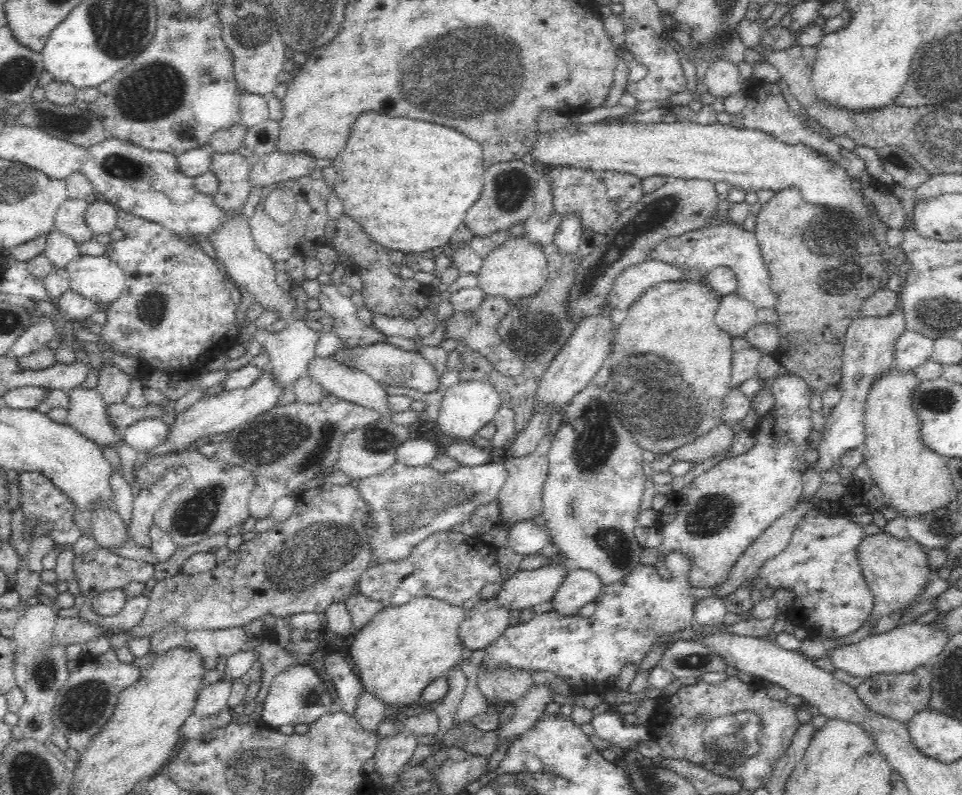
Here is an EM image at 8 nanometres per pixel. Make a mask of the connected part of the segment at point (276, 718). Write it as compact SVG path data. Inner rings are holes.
M294 662L286 670L274 676L263 702L261 720L269 727L278 728L284 724L308 724L311 725L322 715L330 713L330 705L333 700L326 689L327 682L322 681L316 670L305 665L305 662Z

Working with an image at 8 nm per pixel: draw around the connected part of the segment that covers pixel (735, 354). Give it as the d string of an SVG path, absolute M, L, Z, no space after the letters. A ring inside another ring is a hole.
M745 336L733 337L731 384L738 388L742 382L757 377L757 369L764 353L754 348Z

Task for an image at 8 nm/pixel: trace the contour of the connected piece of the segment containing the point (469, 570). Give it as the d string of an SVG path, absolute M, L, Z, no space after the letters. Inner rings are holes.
M438 531L419 542L404 560L372 564L360 575L356 592L377 600L384 607L406 604L417 596L462 606L469 598L478 599L484 586L500 580L496 550L497 547L483 542L469 531Z

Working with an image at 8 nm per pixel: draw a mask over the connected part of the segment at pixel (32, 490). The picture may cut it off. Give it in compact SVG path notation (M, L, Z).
M20 472L20 509L22 509L23 521L32 521L36 525L52 523L52 531L47 534L58 544L71 546L81 535L81 528L77 525L75 517L77 516L74 500L61 491L57 490L54 483L39 472Z

